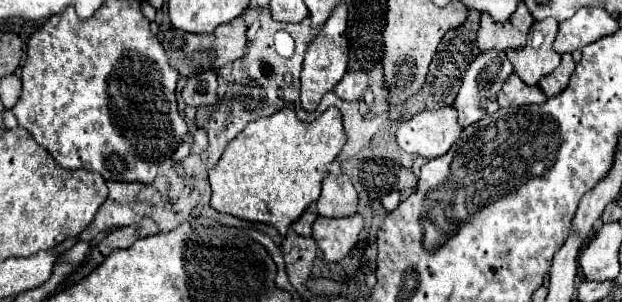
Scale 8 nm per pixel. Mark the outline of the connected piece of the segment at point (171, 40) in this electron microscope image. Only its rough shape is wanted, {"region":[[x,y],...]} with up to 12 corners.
{"region":[[245,19],[209,35],[169,29],[161,43],[181,77],[247,53]]}

